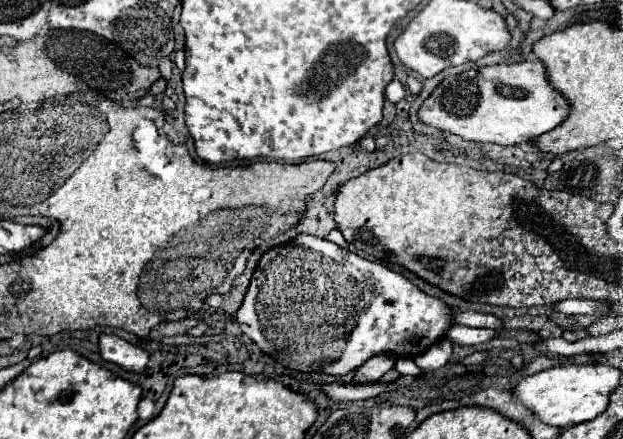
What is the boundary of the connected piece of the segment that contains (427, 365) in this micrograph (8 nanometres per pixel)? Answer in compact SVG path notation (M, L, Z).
M440 340L438 344L430 346L426 352L418 354L414 358L414 362L424 368L424 370L438 370L442 366L448 364L448 360L452 358L452 342L450 340Z

